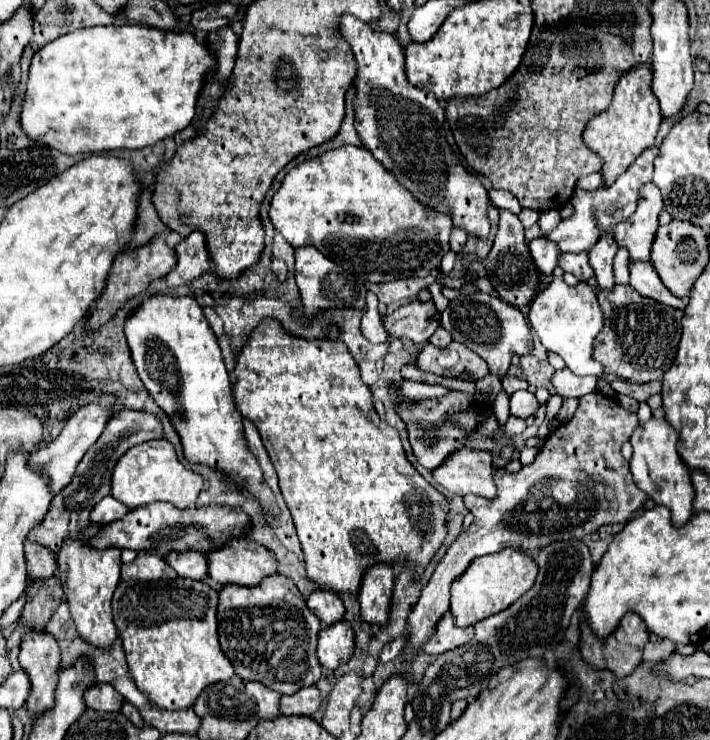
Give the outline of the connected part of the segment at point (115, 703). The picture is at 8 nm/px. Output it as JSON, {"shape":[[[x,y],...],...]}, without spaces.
{"shape":[[[92,684],[86,694],[84,702],[92,710],[102,710],[102,712],[120,712],[120,706],[124,698],[114,690],[112,684]]]}

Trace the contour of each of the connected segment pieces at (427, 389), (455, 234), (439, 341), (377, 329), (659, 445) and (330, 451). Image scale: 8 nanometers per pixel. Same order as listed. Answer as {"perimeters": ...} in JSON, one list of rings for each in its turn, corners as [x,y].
{"perimeters":[[[[402,380],[402,384],[400,384],[400,396],[404,396],[410,402],[438,398],[448,392],[450,390],[440,384],[424,384],[424,382],[416,382],[416,380]]],[[[453,228],[450,235],[450,250],[460,253],[467,241],[468,235],[464,230]]],[[[442,326],[432,334],[432,338],[430,338],[430,344],[434,344],[434,346],[438,346],[438,348],[444,348],[444,346],[448,346],[452,342],[452,338],[450,338],[450,332],[448,330],[444,330]]],[[[368,291],[366,296],[367,306],[364,316],[362,316],[362,334],[370,342],[390,342],[390,334],[386,334],[386,328],[380,322],[378,316],[378,299],[377,296]]],[[[650,418],[646,424],[638,426],[630,438],[630,444],[634,448],[634,456],[630,460],[630,470],[634,476],[634,482],[640,490],[644,490],[650,498],[656,500],[656,504],[668,506],[672,510],[672,522],[676,526],[686,524],[692,518],[692,504],[694,504],[694,486],[690,480],[690,470],[682,466],[682,458],[678,458],[678,434],[674,434],[674,428],[666,418]]],[[[266,318],[262,320],[252,334],[248,336],[248,342],[244,344],[244,348],[240,350],[240,354],[236,356],[236,366],[232,370],[232,374],[236,376],[236,384],[234,384],[234,402],[238,412],[242,414],[242,418],[250,420],[256,424],[264,448],[276,468],[278,480],[280,480],[280,490],[282,496],[292,512],[296,530],[298,530],[298,538],[302,542],[304,554],[306,554],[306,574],[312,582],[320,584],[320,586],[328,586],[336,592],[350,592],[356,594],[356,590],[360,588],[360,580],[362,574],[368,566],[380,564],[380,562],[388,562],[394,564],[396,558],[402,554],[404,558],[416,562],[416,576],[420,576],[424,572],[424,568],[428,566],[428,562],[432,560],[432,556],[436,554],[436,550],[440,548],[440,544],[444,542],[446,536],[446,514],[448,514],[448,506],[446,506],[446,498],[436,492],[418,472],[416,468],[406,460],[404,448],[402,448],[402,440],[398,436],[398,430],[388,426],[384,420],[380,420],[380,416],[374,410],[372,404],[372,392],[368,392],[368,386],[360,380],[360,370],[356,360],[352,358],[350,350],[346,350],[346,346],[342,346],[342,342],[330,342],[326,338],[322,340],[306,340],[294,334],[288,334],[282,324],[276,318]]]]}

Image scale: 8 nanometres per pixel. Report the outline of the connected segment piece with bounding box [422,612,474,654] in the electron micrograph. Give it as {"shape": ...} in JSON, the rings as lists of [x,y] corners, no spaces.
{"shape":[[[446,612],[442,616],[442,620],[438,622],[434,634],[428,638],[428,642],[424,644],[424,652],[428,654],[444,654],[448,650],[454,650],[462,644],[466,644],[470,638],[474,636],[474,628],[458,628],[454,626],[454,618],[450,612]]]}

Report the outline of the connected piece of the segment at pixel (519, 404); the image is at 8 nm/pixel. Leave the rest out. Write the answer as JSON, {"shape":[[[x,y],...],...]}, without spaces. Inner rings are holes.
{"shape":[[[518,390],[510,396],[510,416],[526,420],[534,416],[536,410],[538,410],[538,400],[528,390]]]}

